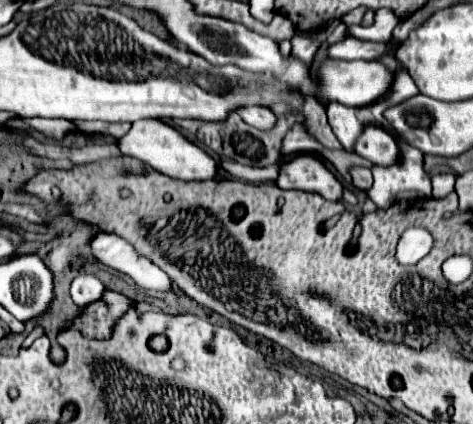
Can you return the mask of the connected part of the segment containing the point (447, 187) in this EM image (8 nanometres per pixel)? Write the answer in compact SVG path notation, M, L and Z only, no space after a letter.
M452 173L438 174L431 178L433 195L436 199L446 197L454 191L457 176Z

